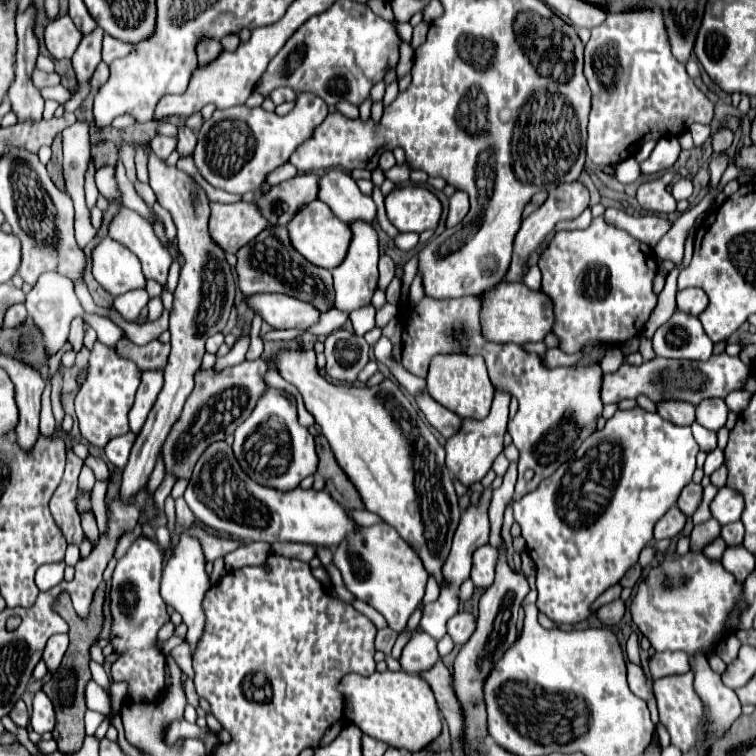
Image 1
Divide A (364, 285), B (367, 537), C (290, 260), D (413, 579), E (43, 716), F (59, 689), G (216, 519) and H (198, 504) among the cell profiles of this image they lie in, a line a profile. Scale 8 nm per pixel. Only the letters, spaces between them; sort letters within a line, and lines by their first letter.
A
B D
C
E
F
G H

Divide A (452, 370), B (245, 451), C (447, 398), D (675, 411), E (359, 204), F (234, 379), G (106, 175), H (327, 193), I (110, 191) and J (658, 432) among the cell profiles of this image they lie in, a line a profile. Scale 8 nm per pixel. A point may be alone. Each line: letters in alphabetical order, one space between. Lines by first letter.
A C
B
D
E H
F
G I
J

